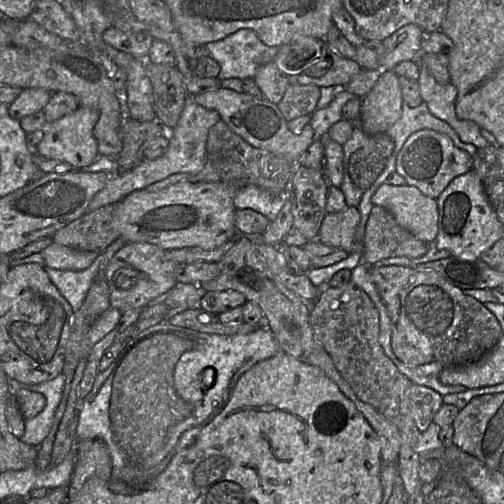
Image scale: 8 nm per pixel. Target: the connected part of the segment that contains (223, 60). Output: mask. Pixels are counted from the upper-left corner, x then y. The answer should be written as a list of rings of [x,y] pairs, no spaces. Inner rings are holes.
[[[241,29],[234,34],[207,43],[207,57],[212,58],[220,67],[217,79],[254,79],[259,67],[269,63],[278,52],[279,47],[263,44],[254,31]]]

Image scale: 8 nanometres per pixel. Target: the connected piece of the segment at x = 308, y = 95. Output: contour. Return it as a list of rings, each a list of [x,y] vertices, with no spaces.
[[[315,85],[289,86],[277,107],[289,122],[301,116],[312,115],[317,109],[320,95],[320,88]]]

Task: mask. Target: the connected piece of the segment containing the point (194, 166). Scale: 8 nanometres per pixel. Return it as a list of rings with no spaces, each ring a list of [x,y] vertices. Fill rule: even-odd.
[[[188,94],[177,125],[167,133],[169,141],[167,151],[155,160],[143,159],[131,170],[111,175],[105,187],[89,203],[87,212],[90,213],[107,205],[116,205],[131,192],[143,190],[147,186],[173,174],[199,173],[206,162],[206,140],[208,133],[219,120],[220,115],[218,112],[202,107],[193,100],[193,96]]]

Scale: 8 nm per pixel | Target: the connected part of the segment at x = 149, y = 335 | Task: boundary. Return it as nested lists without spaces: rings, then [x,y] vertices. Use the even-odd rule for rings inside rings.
[[[162,321],[133,338],[115,361],[97,375],[79,412],[77,440],[102,439],[107,444],[112,462],[112,480],[128,485],[150,482],[170,462],[182,434],[192,427],[201,427],[215,417],[224,401],[229,400],[242,374],[279,351],[274,335],[265,326],[256,327],[244,335],[216,335]],[[206,369],[215,371],[214,382],[207,389],[201,381]]]

